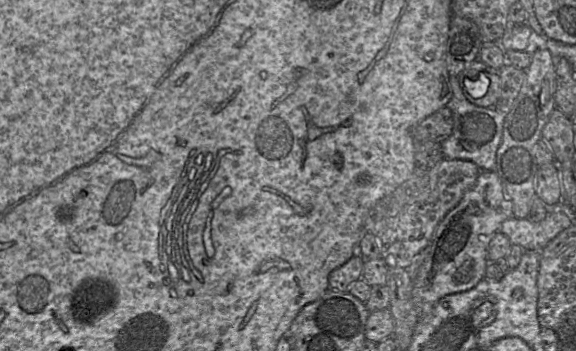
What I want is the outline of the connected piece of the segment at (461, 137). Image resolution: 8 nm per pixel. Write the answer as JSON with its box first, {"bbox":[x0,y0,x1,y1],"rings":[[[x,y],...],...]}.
{"bbox":[442,76,506,171],"rings":[[[450,76],[453,97],[445,107],[452,111],[453,132],[444,140],[442,151],[446,159],[462,159],[474,162],[480,170],[496,171],[496,154],[503,136],[506,114],[494,107],[480,107],[465,96],[459,77]]]}

